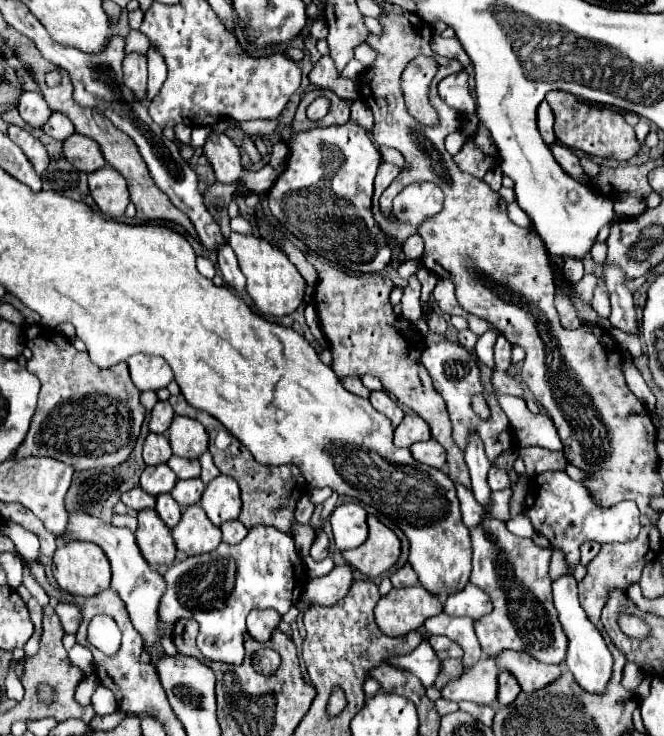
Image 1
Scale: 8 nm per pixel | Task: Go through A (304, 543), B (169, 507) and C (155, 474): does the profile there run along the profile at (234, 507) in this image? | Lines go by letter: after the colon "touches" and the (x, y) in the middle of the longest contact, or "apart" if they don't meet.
A: apart
B: apart
C: apart

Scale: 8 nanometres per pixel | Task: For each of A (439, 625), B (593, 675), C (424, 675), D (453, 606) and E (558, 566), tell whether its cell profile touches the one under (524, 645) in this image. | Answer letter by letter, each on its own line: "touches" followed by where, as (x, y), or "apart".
A: touches (477, 639)
B: touches (559, 622)
C: apart
D: touches (486, 595)
E: touches (549, 566)

